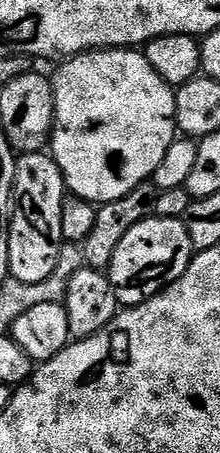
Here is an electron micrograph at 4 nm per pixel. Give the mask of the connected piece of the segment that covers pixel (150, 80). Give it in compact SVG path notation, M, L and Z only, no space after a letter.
M134 47L124 49L92 49L88 53L78 53L74 57L67 57L61 62L58 74L53 74L54 86L54 132L50 138L49 148L52 150L54 162L60 167L62 177L66 180L66 188L73 196L92 201L95 205L103 205L109 201L120 199L132 191L132 187L147 184L153 178L156 167L160 167L160 159L164 159L168 147L176 140L176 103L174 102L175 90L167 85L156 71L152 71L152 63L148 63L145 52Z

